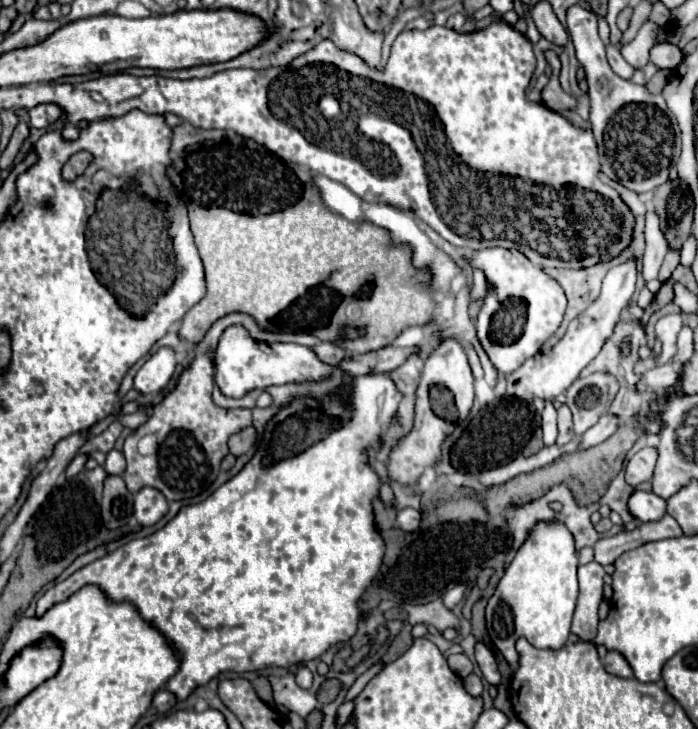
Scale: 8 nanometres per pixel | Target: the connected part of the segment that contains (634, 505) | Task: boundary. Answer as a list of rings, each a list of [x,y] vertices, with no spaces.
[[[636,490],[628,500],[628,510],[642,522],[654,522],[666,514],[666,500],[656,496],[654,492]]]

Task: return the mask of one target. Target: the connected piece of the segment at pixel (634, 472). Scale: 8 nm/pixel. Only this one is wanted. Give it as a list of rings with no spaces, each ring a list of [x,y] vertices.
[[[646,446],[640,452],[636,452],[626,466],[626,482],[630,486],[638,486],[642,482],[648,482],[652,478],[652,468],[656,464],[656,448]]]

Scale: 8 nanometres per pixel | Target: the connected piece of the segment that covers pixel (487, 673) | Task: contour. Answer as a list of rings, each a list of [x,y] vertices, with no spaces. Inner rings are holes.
[[[476,642],[476,662],[478,662],[484,678],[488,680],[488,684],[498,686],[500,684],[500,672],[498,672],[496,658],[482,642]]]

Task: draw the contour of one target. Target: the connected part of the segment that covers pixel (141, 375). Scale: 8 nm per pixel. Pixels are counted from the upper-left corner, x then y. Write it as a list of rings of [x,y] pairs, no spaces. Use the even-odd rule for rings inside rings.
[[[162,346],[138,370],[134,378],[134,388],[144,394],[158,392],[168,384],[170,376],[174,374],[174,368],[176,368],[176,352],[170,346]]]

